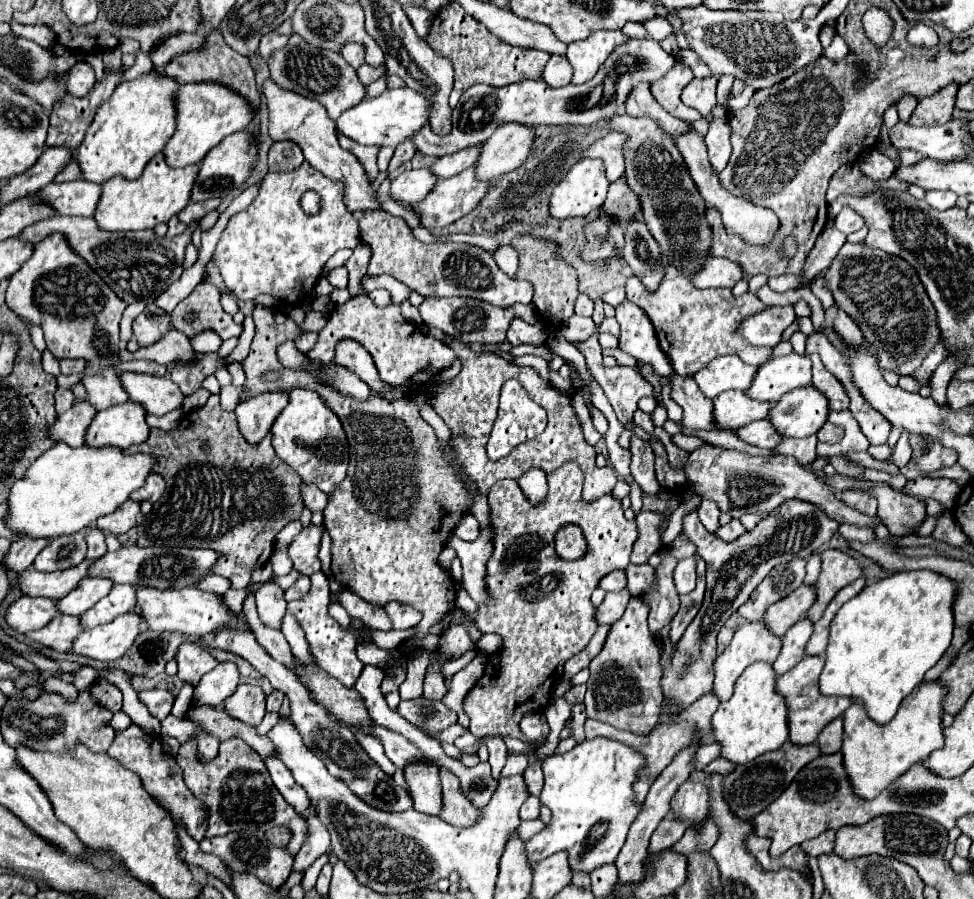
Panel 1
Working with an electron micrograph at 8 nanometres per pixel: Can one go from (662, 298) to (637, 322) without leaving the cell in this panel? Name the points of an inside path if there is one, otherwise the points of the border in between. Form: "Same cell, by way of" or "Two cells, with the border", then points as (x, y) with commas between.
Two cells, with the border (627, 301), (637, 304), (644, 310), (645, 315), (648, 315), (658, 335), (660, 346), (668, 355), (668, 358), (670, 358), (675, 373)

